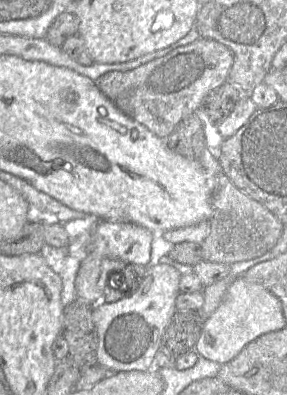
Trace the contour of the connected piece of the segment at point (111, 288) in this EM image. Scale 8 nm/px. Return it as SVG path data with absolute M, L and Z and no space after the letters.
M130 263L122 271L111 273L100 302L112 303L132 296L139 289L146 271L147 266Z

